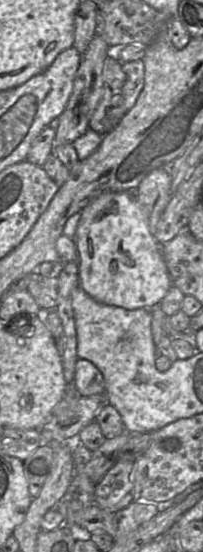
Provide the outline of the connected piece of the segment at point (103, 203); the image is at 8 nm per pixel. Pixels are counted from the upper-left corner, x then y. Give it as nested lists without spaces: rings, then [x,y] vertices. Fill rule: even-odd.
[[[135,191],[106,192],[92,200],[80,212],[75,243],[80,286],[97,302],[127,310],[152,309],[160,304],[173,285],[161,246],[150,232],[148,218],[135,198]]]

